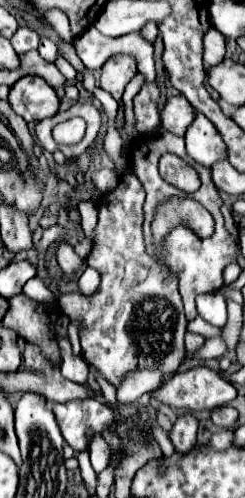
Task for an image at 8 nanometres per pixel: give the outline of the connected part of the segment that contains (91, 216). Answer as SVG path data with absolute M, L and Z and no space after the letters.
M93 200L79 202L79 214L81 214L83 232L93 244L93 232L95 232L95 226L97 226L97 204Z

